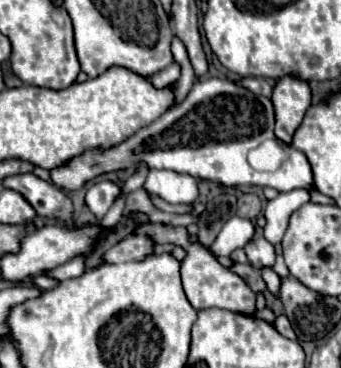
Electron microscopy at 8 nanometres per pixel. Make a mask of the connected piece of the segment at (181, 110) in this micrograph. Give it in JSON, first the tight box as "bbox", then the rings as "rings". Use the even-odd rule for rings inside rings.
{"bbox":[51,79,313,191],"rings":[[[203,79],[193,85],[183,103],[167,109],[157,121],[139,129],[119,147],[111,147],[105,151],[87,151],[81,157],[69,161],[69,165],[53,169],[51,179],[57,187],[75,191],[89,179],[109,171],[129,169],[129,173],[133,173],[135,165],[139,161],[145,161],[149,169],[171,169],[177,173],[189,173],[193,177],[215,181],[225,187],[269,185],[277,191],[311,189],[313,171],[305,155],[297,149],[291,149],[291,157],[277,171],[255,171],[247,163],[247,153],[259,147],[259,141],[263,141],[265,137],[273,137],[269,125],[261,121],[261,113],[273,113],[271,99],[253,95],[249,89],[229,79]]]}

